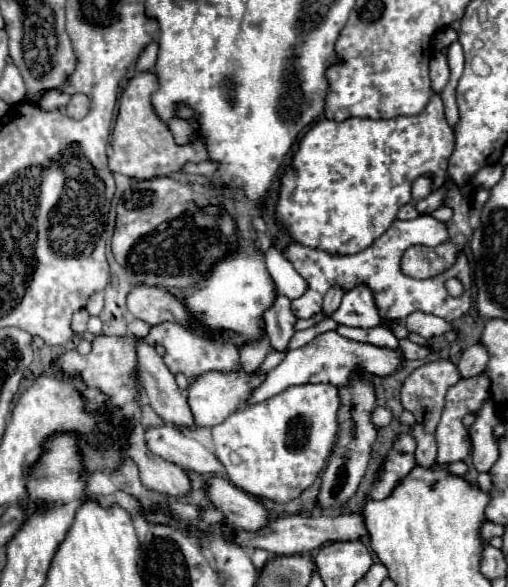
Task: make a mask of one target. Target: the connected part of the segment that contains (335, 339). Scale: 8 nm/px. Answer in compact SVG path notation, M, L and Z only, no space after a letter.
M327 331L319 337L315 337L307 345L287 351L285 359L273 371L267 373L267 379L263 381L263 385L253 391L249 403L265 401L265 399L285 391L287 387L303 385L303 383L329 383L329 385L339 387L339 385L345 385L357 373L357 369L361 369L369 375L387 377L387 375L395 373L401 367L401 363L403 363L401 351L391 351L391 349L381 349L381 347L367 345L367 343L357 343L357 341L341 337L337 331Z

